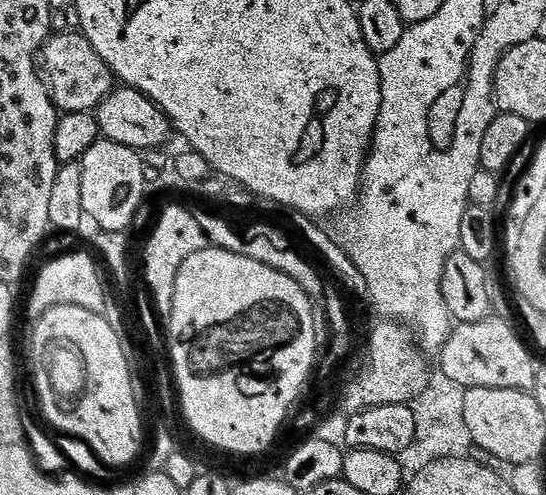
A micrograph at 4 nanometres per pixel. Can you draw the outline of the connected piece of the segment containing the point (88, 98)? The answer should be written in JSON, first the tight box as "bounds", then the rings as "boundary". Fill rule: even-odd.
{"bounds":[42,32,114,114],"boundary":[[[79,32],[53,33],[49,37],[42,51],[42,74],[52,94],[52,103],[57,111],[65,114],[94,112],[114,89],[112,69],[106,60],[102,60],[102,56],[98,56],[98,52],[94,52],[94,44],[90,44],[90,40]]]}

